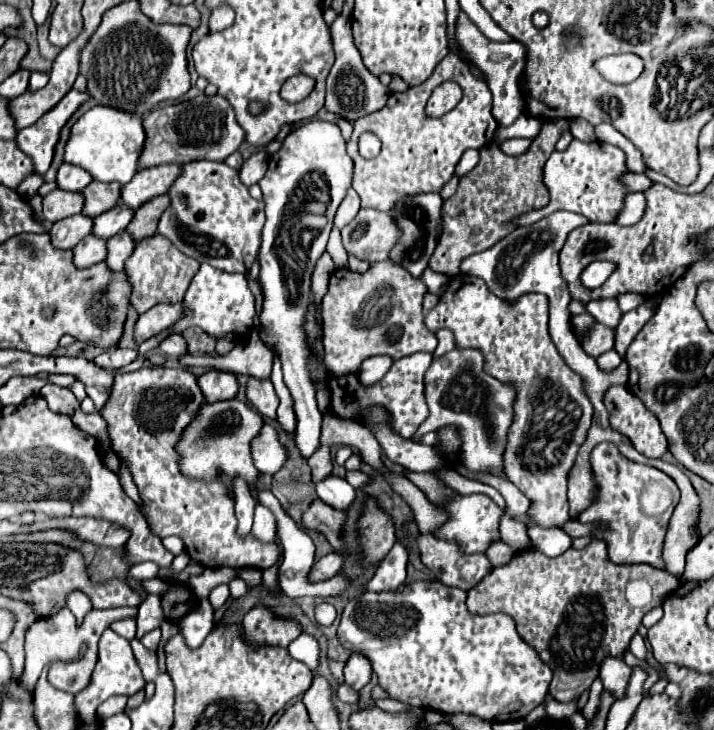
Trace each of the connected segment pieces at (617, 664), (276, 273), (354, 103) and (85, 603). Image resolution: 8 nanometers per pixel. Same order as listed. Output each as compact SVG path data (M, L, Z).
M605 659L603 661L599 679L603 681L603 689L607 689L615 699L625 697L629 677L631 677L631 667L625 665L623 659Z
M303 121L283 141L283 147L269 157L269 169L259 181L265 201L265 227L259 249L259 285L263 305L259 315L261 341L279 355L283 379L293 397L297 415L295 443L303 459L309 459L319 447L323 413L315 401L315 387L307 371L309 343L303 331L311 295L311 273L325 251L333 217L351 187L353 161L345 151L345 141L335 123Z
M339 15L331 27L331 39L333 39L333 49L335 49L335 63L333 69L327 77L327 99L325 99L325 109L333 115L337 115L339 119L347 119L347 121L355 121L361 119L369 113L375 113L379 109L385 107L387 99L389 99L389 89L381 85L381 81L371 75L367 71L367 67L363 67L361 55L353 43L353 35L351 35L351 21L343 15Z
M73 591L67 597L66 607L72 611L78 622L81 623L84 616L92 609L92 604L90 599L81 591Z

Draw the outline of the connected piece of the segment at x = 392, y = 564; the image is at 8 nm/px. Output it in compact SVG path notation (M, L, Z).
M395 541L393 549L379 563L375 575L363 585L363 591L395 591L407 577L407 551Z

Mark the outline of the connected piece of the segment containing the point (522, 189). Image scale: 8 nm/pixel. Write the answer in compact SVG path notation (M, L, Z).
M565 119L545 121L541 133L535 137L529 151L517 157L505 155L495 141L489 143L489 147L481 149L481 161L477 163L475 171L465 175L459 183L457 193L443 203L445 229L429 263L433 271L449 277L457 275L459 265L467 255L493 247L499 239L517 229L513 221L519 215L529 213L533 209L543 209L549 203L549 191L541 181L541 173L547 157L555 151L559 133L563 133L565 129L569 129L569 121Z

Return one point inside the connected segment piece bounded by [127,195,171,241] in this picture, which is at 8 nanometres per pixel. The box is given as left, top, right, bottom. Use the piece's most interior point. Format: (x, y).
(144, 224)

